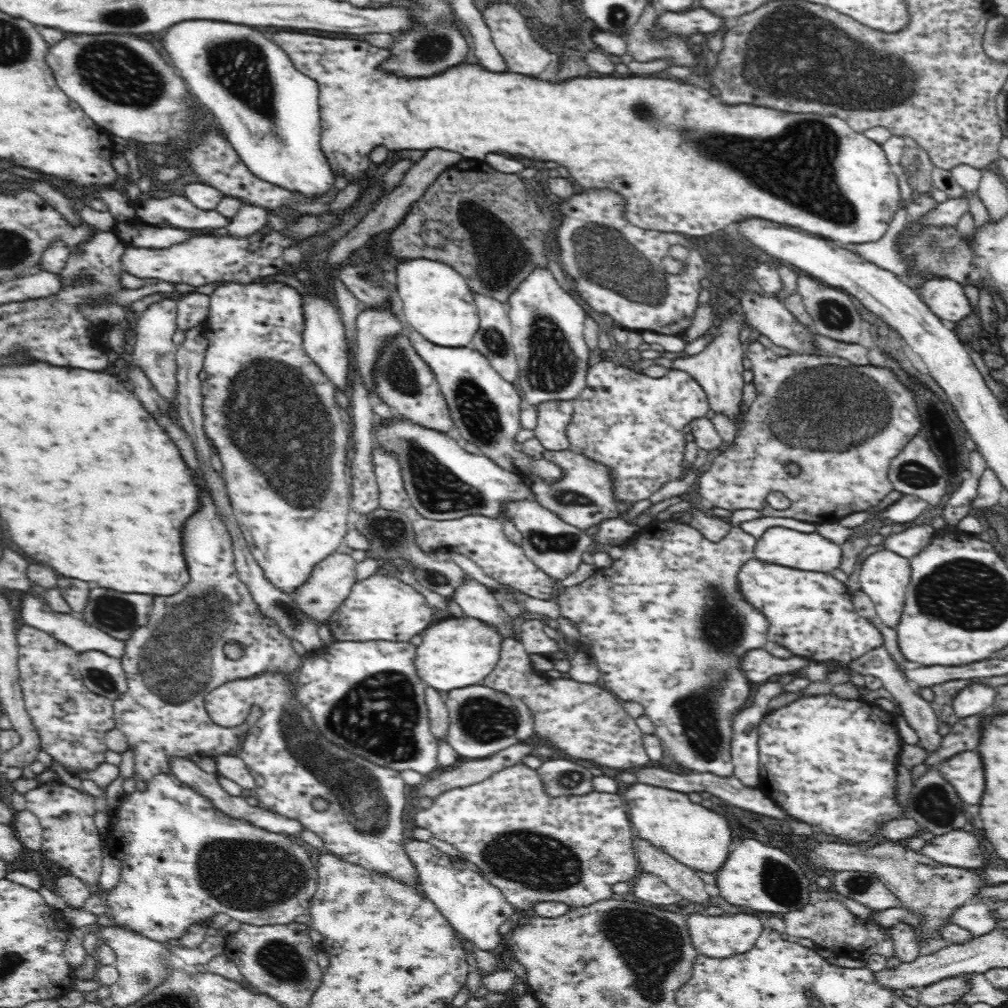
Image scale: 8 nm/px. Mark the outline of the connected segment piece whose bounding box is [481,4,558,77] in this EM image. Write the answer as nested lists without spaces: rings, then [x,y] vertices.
[[[506,4],[500,7],[483,9],[481,13],[482,17],[484,17],[484,23],[490,29],[493,43],[504,57],[505,63],[508,65],[510,71],[521,75],[539,77],[544,72],[544,69],[553,66],[558,54],[544,49],[536,41],[531,33],[527,20],[522,17],[522,10]]]

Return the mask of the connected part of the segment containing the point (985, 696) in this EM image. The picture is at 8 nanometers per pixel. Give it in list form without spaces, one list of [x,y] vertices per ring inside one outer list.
[[[973,681],[956,694],[952,701],[953,714],[964,718],[982,713],[986,706],[992,706],[997,692],[996,686]]]

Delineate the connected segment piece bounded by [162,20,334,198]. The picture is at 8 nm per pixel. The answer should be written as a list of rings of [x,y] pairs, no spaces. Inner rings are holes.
[[[185,20],[184,22],[173,24],[172,28],[167,28],[166,36],[162,40],[166,52],[170,54],[172,62],[176,64],[176,70],[180,72],[180,76],[184,78],[186,82],[187,90],[190,90],[190,94],[196,94],[198,100],[208,106],[212,110],[212,114],[216,116],[216,122],[218,126],[226,132],[228,140],[234,147],[234,150],[240,155],[242,162],[250,169],[250,172],[262,180],[268,180],[272,184],[278,184],[282,188],[288,188],[288,190],[294,190],[294,192],[300,192],[308,198],[312,196],[322,196],[326,194],[328,190],[334,188],[334,176],[332,176],[332,169],[328,168],[327,156],[324,155],[321,149],[321,118],[320,118],[320,92],[317,82],[301,73],[299,69],[292,68],[294,64],[288,59],[288,55],[282,52],[274,42],[266,40],[262,32],[250,28],[250,26],[242,26],[242,24],[228,24],[228,22],[214,20]]]

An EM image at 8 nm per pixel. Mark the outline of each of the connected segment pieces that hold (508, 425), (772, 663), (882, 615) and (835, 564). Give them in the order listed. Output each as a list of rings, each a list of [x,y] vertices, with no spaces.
[[[411,329],[407,330],[409,341],[415,348],[415,351],[421,356],[425,364],[432,369],[433,375],[436,376],[437,384],[442,394],[447,400],[449,411],[454,425],[458,427],[458,431],[462,434],[462,442],[470,442],[478,446],[478,448],[486,448],[486,446],[496,446],[498,436],[502,434],[502,442],[504,442],[504,434],[510,438],[510,434],[518,434],[520,428],[520,413],[524,406],[522,402],[522,392],[519,391],[516,384],[512,384],[502,379],[502,376],[489,364],[485,356],[470,347],[437,347],[436,344],[429,343],[418,332]]]
[[[760,650],[748,652],[748,656],[740,662],[744,664],[744,676],[752,683],[760,684],[768,681],[771,676],[779,674],[795,674],[802,668],[808,667],[810,660],[803,656],[794,656],[789,659],[781,659],[772,656],[772,653]]]
[[[878,550],[870,554],[860,566],[861,589],[873,600],[877,610],[877,618],[881,619],[882,627],[897,628],[905,605],[905,592],[912,580],[910,558],[904,558],[892,550]]]
[[[774,526],[768,528],[757,540],[754,558],[767,561],[768,564],[779,564],[803,571],[830,573],[841,565],[842,549],[840,549],[839,544],[822,538],[818,532],[806,533]]]

